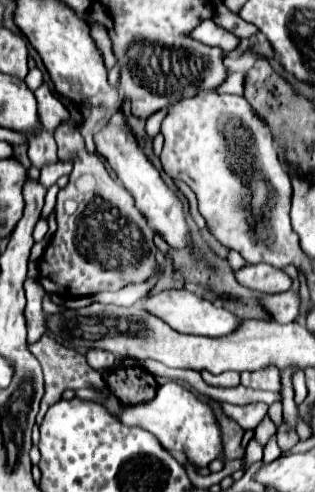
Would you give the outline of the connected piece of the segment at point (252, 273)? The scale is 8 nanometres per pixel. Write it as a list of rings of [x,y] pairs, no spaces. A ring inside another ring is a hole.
[[[264,263],[244,265],[242,269],[234,271],[234,277],[240,285],[258,293],[284,293],[292,285],[292,279],[282,269]]]

